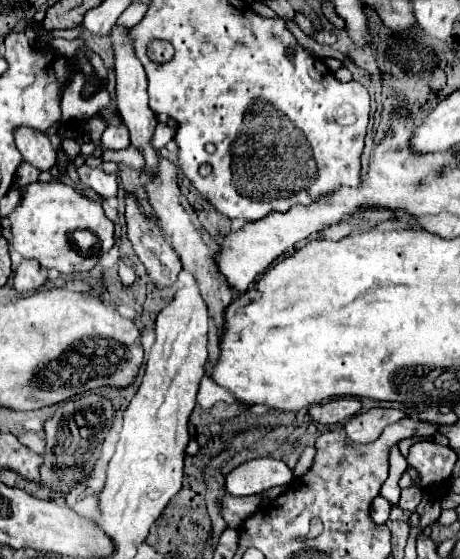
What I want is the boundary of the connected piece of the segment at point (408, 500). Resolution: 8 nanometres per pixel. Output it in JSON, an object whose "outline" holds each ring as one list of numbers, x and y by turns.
{"outline":[[412,485,412,487,408,487,408,489,402,491,400,501,398,501,396,507,398,507,400,511,412,513,412,511,416,511,416,507,418,507,418,503,420,503,420,497,422,497,422,491,420,491,416,485]]}

